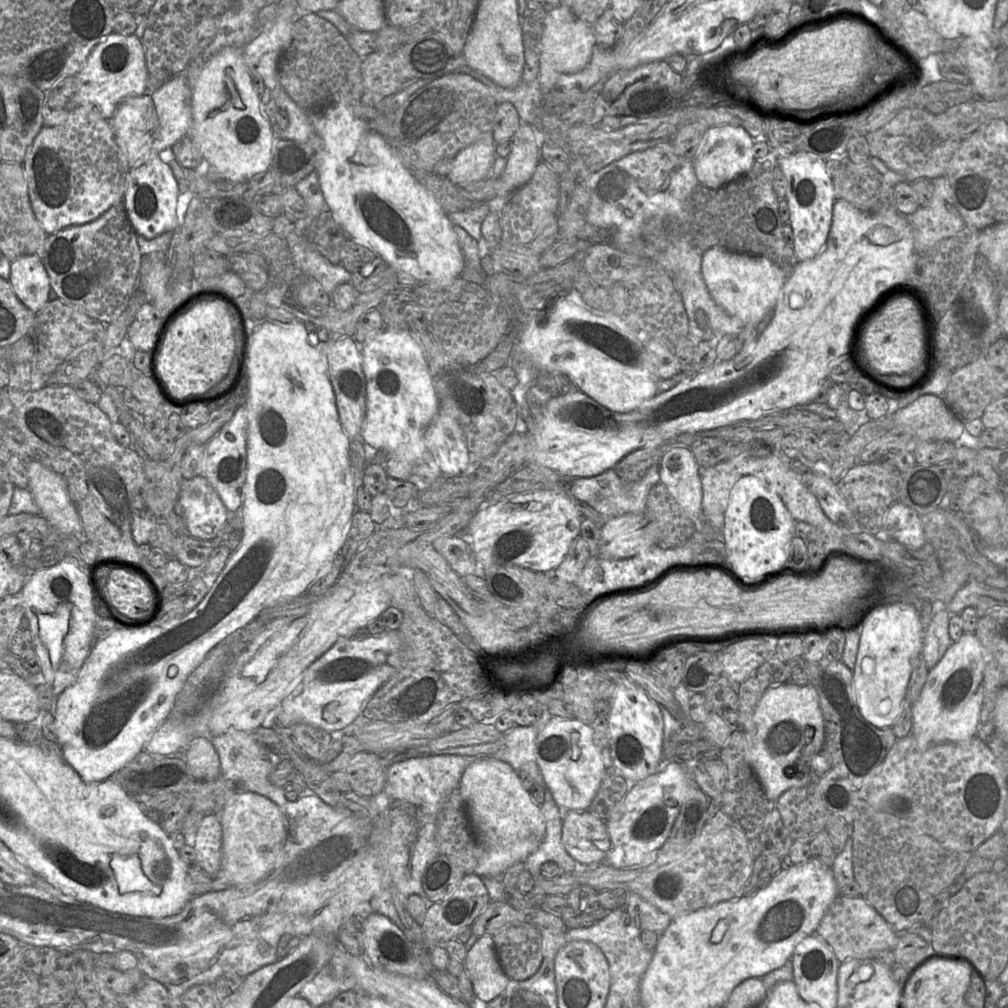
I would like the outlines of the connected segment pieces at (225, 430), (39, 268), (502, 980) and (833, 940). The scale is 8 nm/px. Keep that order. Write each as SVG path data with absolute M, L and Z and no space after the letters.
M248 399L245 405L239 407L233 417L206 444L206 466L204 476L219 495L228 511L238 510L244 499L244 486L247 476L247 440L248 440Z
M23 255L11 261L8 281L18 299L34 313L49 301L49 276L43 260L36 255Z
M490 934L481 936L468 950L465 968L471 977L476 997L485 1003L497 998L510 980L498 960Z
M839 894L828 907L815 933L831 947L840 963L851 959L875 959L882 951L892 950L898 934L862 897Z

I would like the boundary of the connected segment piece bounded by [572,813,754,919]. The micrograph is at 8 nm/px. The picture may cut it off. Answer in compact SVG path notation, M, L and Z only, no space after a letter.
M717 813L707 820L701 833L689 842L668 840L658 850L653 862L641 868L617 869L606 862L587 871L574 871L572 874L579 884L593 887L597 891L623 889L634 892L655 906L671 919L707 908L722 901L731 901L743 896L743 887L753 873L753 858L750 855L748 840L735 828L724 825L726 818Z

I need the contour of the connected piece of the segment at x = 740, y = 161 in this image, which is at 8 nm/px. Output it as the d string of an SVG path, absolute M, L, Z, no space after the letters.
M725 125L708 128L691 161L698 183L718 189L747 174L755 163L753 145L754 140L741 127Z

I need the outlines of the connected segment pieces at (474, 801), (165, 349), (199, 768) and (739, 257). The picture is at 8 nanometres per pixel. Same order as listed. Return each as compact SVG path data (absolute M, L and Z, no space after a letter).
M494 757L476 758L464 770L459 792L476 836L476 874L481 877L501 877L517 862L524 861L539 845L545 823L537 805L506 762Z
M205 301L181 315L168 330L157 358L157 370L176 398L207 394L223 381L232 364L235 332L231 314L222 301Z
M198 737L190 742L185 763L189 774L197 780L213 780L220 776L219 755L208 738Z
M710 248L702 254L701 272L713 300L745 324L756 324L773 311L787 274L763 256Z

